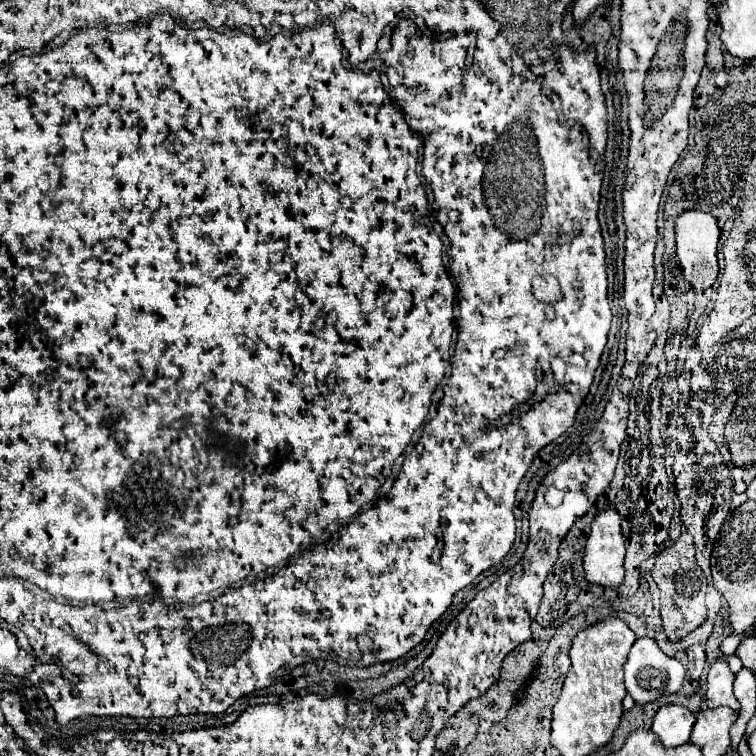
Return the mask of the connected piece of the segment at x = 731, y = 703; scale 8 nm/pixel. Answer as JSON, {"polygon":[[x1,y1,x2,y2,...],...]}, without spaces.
{"polygon":[[717,659,715,665,711,665,711,675,707,679,707,707,715,709,721,705,731,707,733,711,739,711,739,701,733,695,733,681,735,675,731,673,725,659]]}

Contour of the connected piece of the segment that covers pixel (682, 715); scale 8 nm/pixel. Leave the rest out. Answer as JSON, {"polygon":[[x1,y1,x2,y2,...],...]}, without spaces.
{"polygon":[[665,705,653,717,653,731,659,735,665,747,677,747,689,743,695,715,683,705]]}

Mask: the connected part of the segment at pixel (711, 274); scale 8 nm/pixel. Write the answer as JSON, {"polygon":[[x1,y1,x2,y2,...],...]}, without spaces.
{"polygon":[[685,211,677,217,675,233,677,233,677,259,679,259,679,267,681,267,685,281,697,291,699,291,699,285,703,285,703,289,707,289,707,285,713,285,719,275,719,265,717,265,715,253,717,253,721,229,717,225,717,219,703,211]]}

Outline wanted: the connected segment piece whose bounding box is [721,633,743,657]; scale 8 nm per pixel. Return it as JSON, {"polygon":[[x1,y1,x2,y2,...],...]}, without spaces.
{"polygon":[[729,635,725,641,723,641,723,645,721,645,721,651,723,651,723,655,725,657,729,657,729,655,733,655,735,653,735,649,737,649,737,645,743,641,743,637,741,635]]}

